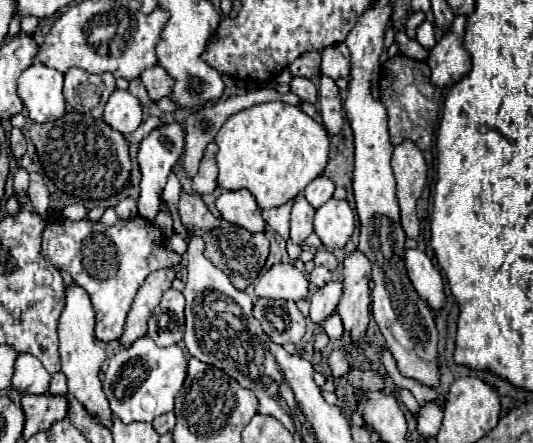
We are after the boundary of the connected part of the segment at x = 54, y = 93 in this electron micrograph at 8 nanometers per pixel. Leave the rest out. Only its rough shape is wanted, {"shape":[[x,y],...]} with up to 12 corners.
{"shape":[[39,61],[17,93],[33,123],[63,117],[63,75]]}

